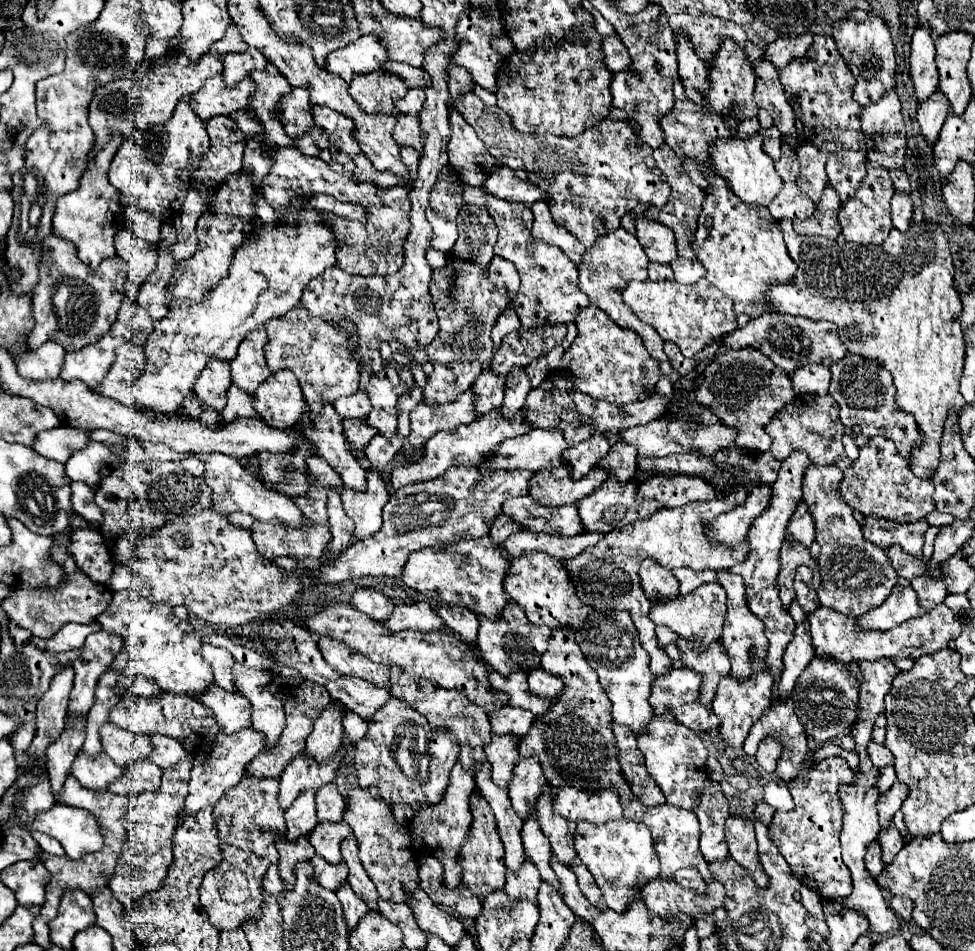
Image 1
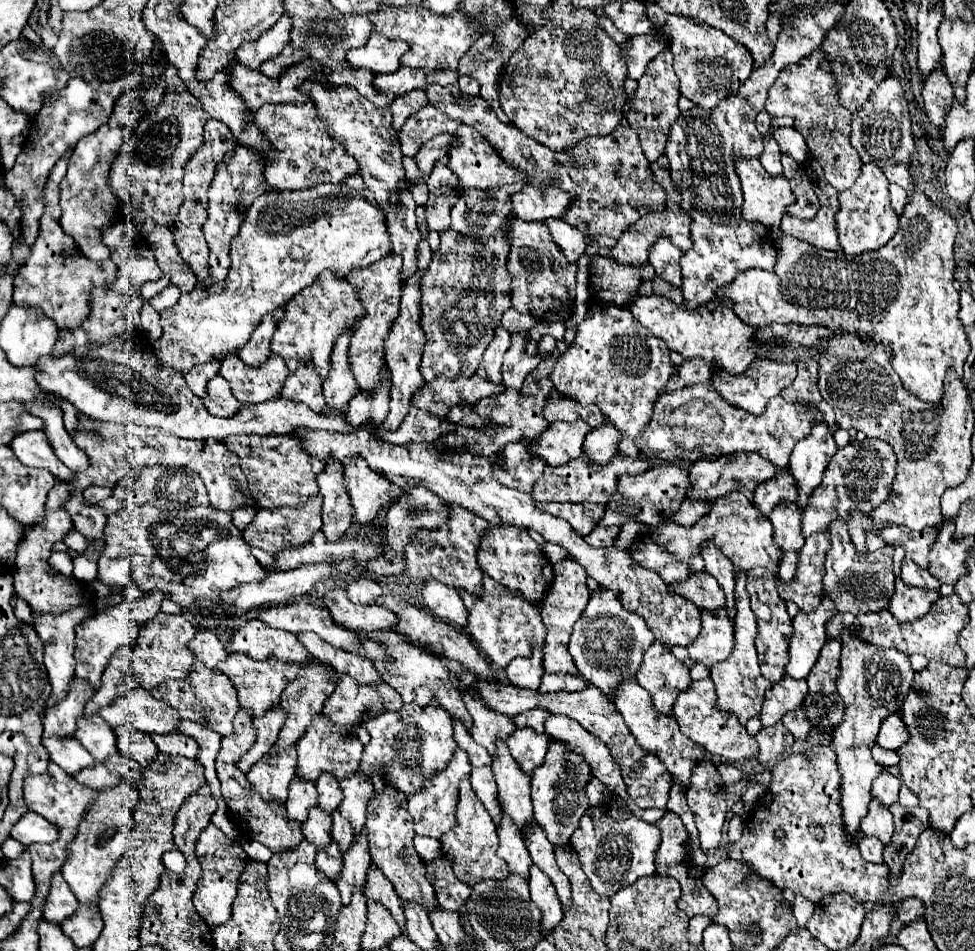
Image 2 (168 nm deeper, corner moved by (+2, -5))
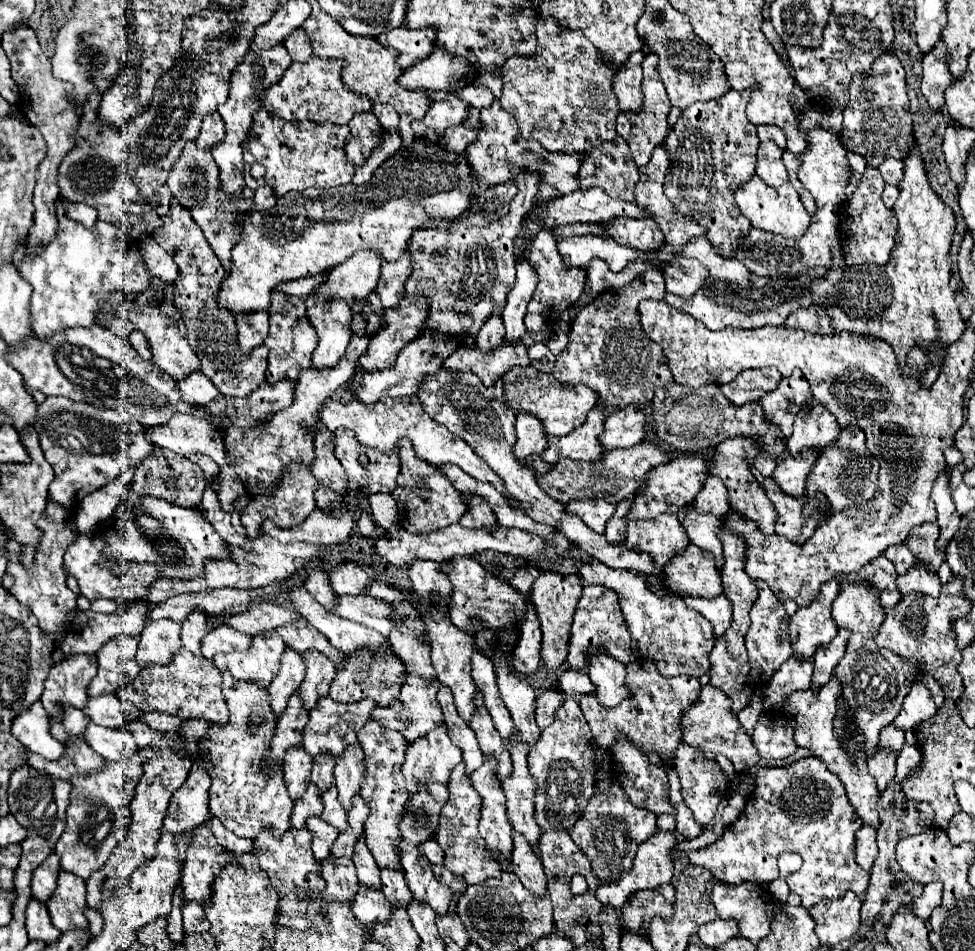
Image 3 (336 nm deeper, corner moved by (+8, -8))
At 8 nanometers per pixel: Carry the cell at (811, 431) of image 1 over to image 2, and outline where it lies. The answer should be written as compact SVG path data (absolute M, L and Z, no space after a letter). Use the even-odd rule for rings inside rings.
M712 383L688 385L684 389L664 393L656 403L660 403L660 411L672 411L672 425L662 417L652 417L646 431L636 439L642 457L652 463L668 461L692 465L698 459L716 459L736 451L754 451L772 461L778 469L786 469L796 441L804 439L812 425L822 421L822 413L816 407L792 405L782 397L772 397L762 415L752 415L724 401Z

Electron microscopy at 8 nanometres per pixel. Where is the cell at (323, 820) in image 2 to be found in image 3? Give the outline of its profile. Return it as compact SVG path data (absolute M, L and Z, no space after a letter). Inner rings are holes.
M312 782L308 784L308 792L294 802L294 810L292 810L292 818L290 824L292 828L300 830L306 826L306 818L310 816L320 816L322 814L322 800L320 800L320 792L316 792L316 788L312 788Z

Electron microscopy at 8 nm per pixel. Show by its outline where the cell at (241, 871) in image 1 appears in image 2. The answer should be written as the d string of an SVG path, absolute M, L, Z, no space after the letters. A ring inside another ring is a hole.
M208 825L196 841L196 857L202 865L202 877L198 879L196 891L192 895L192 903L198 915L206 921L206 925L216 927L216 925L226 923L232 915L232 903L238 895L236 883L248 863L248 855L238 845L238 841L232 841L230 837L226 837L218 827Z

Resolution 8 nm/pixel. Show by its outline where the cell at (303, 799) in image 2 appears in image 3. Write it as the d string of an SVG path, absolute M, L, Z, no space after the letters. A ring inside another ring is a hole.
M296 746L288 756L284 756L284 782L286 792L292 800L298 800L310 782L310 770L312 770L312 758L304 752L304 748Z

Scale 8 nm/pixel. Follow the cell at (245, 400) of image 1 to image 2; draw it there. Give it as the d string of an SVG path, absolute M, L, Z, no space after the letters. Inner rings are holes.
M212 377L210 385L206 385L206 397L202 399L208 413L218 417L230 417L240 409L236 397L232 397L232 389L224 377Z

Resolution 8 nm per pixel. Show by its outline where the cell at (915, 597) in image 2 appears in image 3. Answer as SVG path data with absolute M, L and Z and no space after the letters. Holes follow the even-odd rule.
M914 564L904 576L896 578L896 586L902 596L908 596L912 592L926 594L936 598L940 592L940 582L936 574L928 574L922 564Z

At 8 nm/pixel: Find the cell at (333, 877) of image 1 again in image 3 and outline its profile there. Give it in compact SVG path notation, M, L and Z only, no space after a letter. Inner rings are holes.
M316 816L308 818L306 828L312 832L312 852L314 852L314 858L318 862L324 862L330 856L330 848L334 844L334 840L338 838L336 828L332 828L330 824L324 824L324 820L320 820Z

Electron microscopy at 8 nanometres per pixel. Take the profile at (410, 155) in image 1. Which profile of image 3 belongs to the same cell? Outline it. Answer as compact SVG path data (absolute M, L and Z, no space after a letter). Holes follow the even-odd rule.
M460 124L460 126L448 128L448 134L442 134L438 146L446 148L446 150L450 150L450 152L454 152L454 154L464 154L464 148L466 148L472 140L476 140L476 134L478 134L478 130L468 130L468 128L464 128L464 126Z

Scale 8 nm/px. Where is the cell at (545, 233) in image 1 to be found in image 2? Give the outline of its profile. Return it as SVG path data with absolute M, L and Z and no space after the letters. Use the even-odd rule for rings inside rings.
M548 219L544 223L570 263L576 263L584 255L584 251L594 243L594 237L586 237L584 233L568 225L564 219Z

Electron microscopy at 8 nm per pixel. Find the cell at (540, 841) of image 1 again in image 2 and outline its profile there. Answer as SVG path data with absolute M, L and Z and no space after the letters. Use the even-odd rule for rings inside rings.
M498 741L498 753L494 753L492 769L504 813L510 815L520 829L524 829L524 825L534 819L530 799L530 775L518 769L518 763L506 749L504 741Z

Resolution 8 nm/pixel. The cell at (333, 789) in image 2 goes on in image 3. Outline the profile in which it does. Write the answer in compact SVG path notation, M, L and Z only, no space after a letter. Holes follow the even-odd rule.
M318 756L314 760L314 766L312 766L312 782L318 786L320 794L324 794L334 784L332 768L334 768L334 760L330 756Z

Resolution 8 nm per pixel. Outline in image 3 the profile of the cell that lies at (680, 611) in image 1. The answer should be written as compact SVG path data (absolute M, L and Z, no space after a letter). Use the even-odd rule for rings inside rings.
M688 544L684 554L664 566L664 580L678 596L710 600L722 594L722 580L716 572L716 564L712 564L712 556L708 556L708 552L700 552L694 544Z

